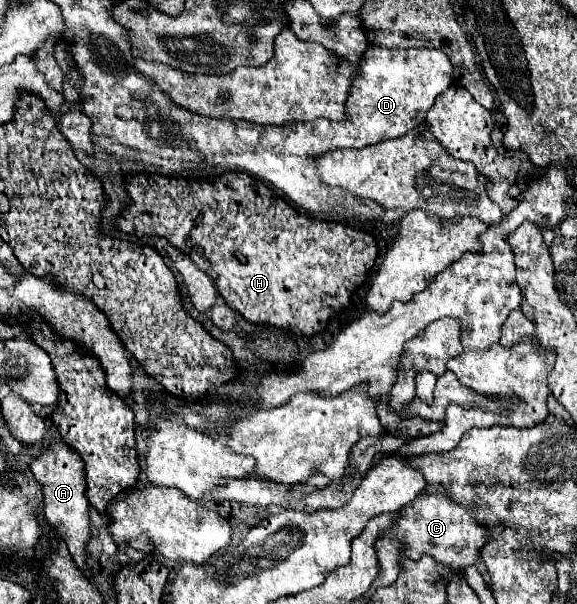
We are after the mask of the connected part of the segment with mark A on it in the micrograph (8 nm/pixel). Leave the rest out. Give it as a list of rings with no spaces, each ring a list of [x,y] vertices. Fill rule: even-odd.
[[[53,440],[45,452],[41,452],[31,464],[29,470],[33,478],[41,484],[43,488],[43,516],[49,524],[55,526],[57,538],[65,540],[73,560],[81,570],[85,570],[87,578],[93,580],[87,564],[85,564],[85,548],[89,540],[89,502],[85,496],[85,470],[83,470],[83,460],[79,454],[67,446],[63,440]]]

